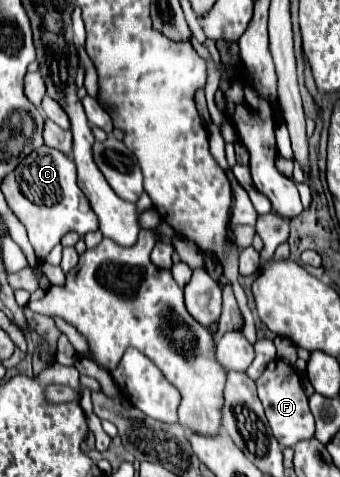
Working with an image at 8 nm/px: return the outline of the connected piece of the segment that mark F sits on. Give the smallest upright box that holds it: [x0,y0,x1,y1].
[256,359,316,447]

